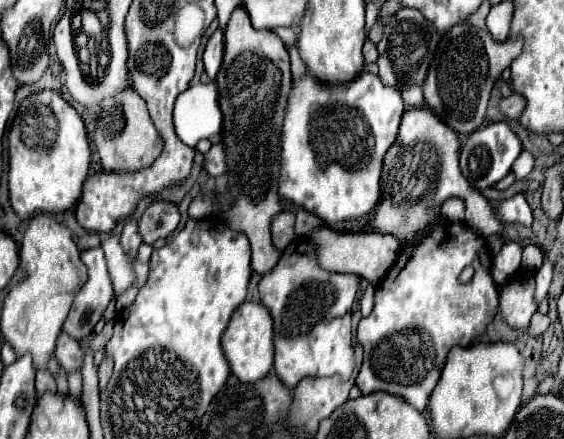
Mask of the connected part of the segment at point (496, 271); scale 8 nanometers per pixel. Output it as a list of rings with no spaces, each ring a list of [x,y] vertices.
[[[504,242],[500,254],[494,258],[492,268],[496,284],[504,282],[504,278],[510,278],[520,268],[520,258],[522,258],[522,246],[518,242]]]

